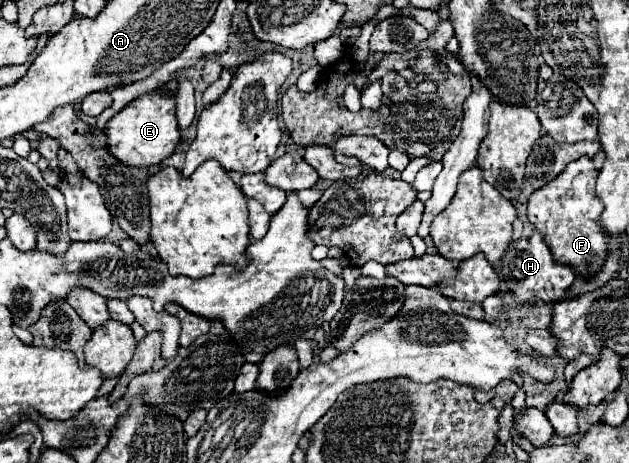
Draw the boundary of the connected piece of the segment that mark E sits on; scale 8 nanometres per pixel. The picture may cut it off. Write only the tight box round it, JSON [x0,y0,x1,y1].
[106,86,180,168]

